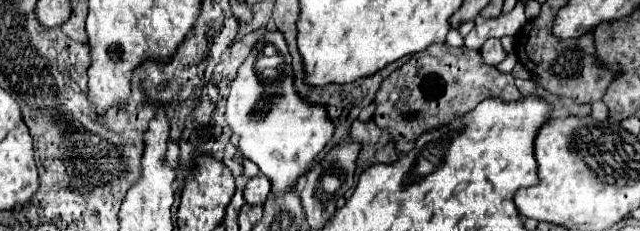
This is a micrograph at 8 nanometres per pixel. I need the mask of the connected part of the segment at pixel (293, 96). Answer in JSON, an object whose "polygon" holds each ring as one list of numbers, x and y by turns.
{"polygon":[[276,29,254,45,252,53,238,69,224,117,234,133,238,151,254,161,260,173,270,179,274,195,296,189,298,179,310,171,314,159,334,135,334,123,326,117,326,107,310,103,296,91,292,57,282,33]]}

